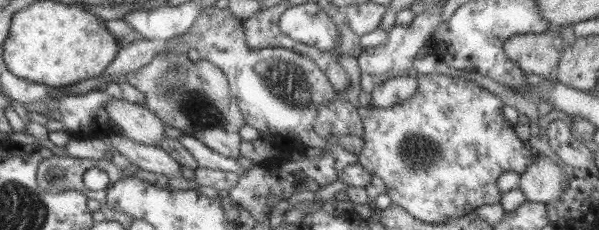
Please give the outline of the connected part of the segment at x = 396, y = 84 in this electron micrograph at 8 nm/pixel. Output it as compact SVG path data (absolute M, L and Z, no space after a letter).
M416 74L389 78L387 82L378 83L372 95L371 104L375 108L391 108L404 100L412 98L418 91L419 85Z

